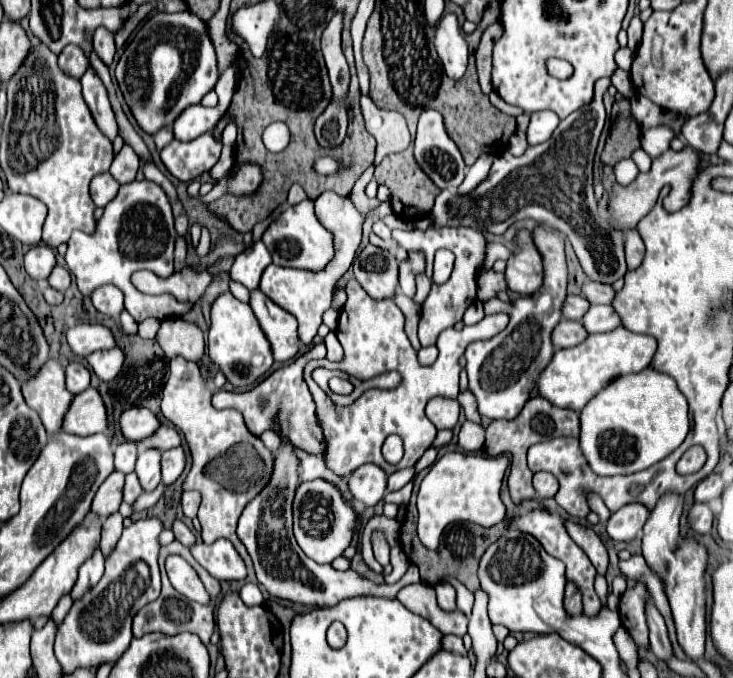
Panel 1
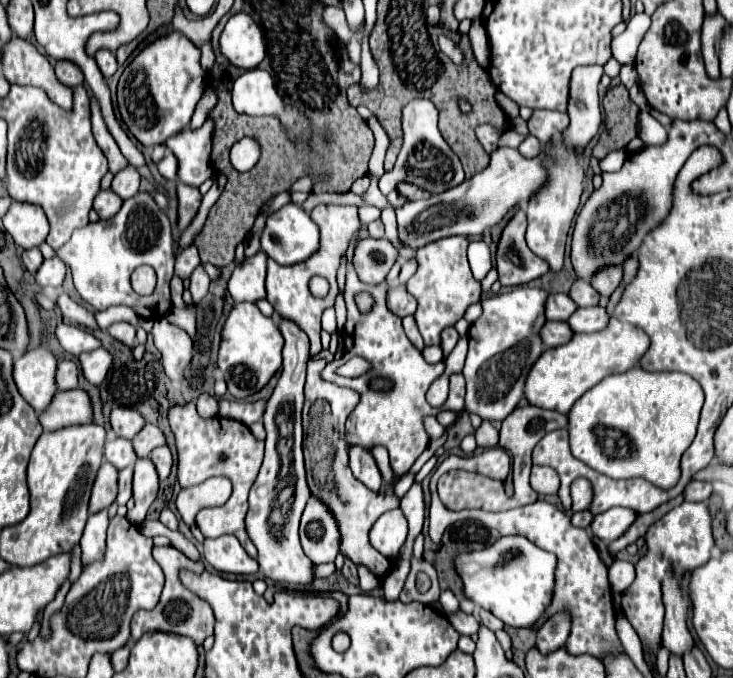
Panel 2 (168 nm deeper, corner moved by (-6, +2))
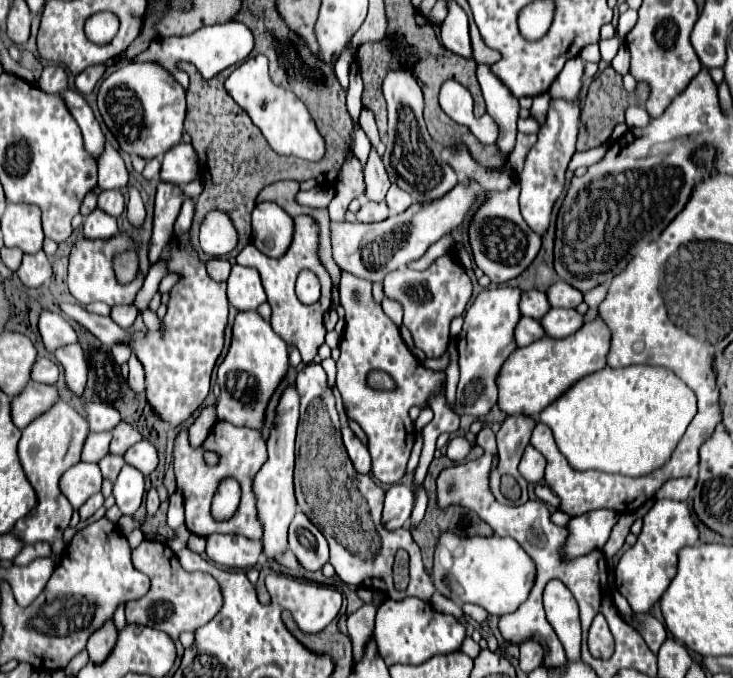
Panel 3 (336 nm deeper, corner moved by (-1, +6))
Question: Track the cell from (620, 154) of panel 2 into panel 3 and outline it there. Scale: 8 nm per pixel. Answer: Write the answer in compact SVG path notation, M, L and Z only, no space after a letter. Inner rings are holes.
M601 145L597 149L589 149L589 151L575 151L571 161L569 161L569 171L575 171L577 167L589 167L597 161L601 161L601 157L605 155L605 151L609 149L609 145Z

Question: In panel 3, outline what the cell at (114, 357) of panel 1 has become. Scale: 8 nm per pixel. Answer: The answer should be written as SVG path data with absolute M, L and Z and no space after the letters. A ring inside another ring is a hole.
M73 343L73 345L59 347L59 349L55 349L53 355L55 355L57 363L63 367L67 389L73 395L81 397L85 383L87 383L87 359L85 359L81 345Z

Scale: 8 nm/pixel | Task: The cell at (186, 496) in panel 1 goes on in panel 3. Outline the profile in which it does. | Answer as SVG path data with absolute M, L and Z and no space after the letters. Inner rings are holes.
M173 493L169 501L169 513L167 513L167 525L169 527L179 527L185 523L185 513L183 513L183 497Z

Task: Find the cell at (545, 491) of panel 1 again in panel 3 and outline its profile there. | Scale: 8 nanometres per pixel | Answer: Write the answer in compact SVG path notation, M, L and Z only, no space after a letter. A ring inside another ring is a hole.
M527 445L523 459L519 463L519 473L529 481L529 483L541 483L543 481L543 471L545 471L545 457L531 445Z

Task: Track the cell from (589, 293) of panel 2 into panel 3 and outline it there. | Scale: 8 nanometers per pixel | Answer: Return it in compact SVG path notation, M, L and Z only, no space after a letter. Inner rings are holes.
M557 281L553 283L547 291L547 301L549 301L549 307L563 307L563 309L575 309L581 301L583 301L583 295L581 291L573 291L573 287L565 285L563 281Z

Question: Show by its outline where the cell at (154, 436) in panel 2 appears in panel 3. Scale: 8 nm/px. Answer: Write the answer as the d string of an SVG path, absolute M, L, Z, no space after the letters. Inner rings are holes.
M117 423L117 427L113 427L113 439L109 443L109 453L115 453L115 455L123 455L127 451L129 445L141 441L141 433L135 431L135 427L131 427L129 423Z

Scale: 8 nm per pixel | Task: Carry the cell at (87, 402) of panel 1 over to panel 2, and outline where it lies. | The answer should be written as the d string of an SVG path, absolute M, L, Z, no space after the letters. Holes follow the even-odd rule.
M84 389L60 391L46 409L40 413L44 431L56 431L72 425L90 425L92 419L92 401Z

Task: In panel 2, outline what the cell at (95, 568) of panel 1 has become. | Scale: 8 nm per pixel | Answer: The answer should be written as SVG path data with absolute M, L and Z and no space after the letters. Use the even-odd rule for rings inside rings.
M106 509L90 515L86 529L84 529L84 535L80 539L84 567L88 563L96 563L104 557L104 553L106 553L106 529L108 529L108 511Z

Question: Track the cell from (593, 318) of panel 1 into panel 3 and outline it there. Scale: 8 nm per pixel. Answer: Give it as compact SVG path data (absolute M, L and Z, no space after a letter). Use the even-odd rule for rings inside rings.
M549 309L539 323L547 337L563 339L583 325L583 315L579 315L575 309Z

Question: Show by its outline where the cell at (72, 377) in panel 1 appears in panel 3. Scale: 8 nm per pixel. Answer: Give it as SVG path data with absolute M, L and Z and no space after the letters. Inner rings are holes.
M39 357L31 369L31 379L37 381L37 383L47 383L47 385L53 385L59 377L59 367L45 359L45 357Z

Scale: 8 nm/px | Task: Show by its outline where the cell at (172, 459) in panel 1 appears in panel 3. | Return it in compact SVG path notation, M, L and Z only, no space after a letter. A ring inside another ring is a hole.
M139 441L139 443L131 445L131 447L125 451L123 459L125 459L131 467L139 469L145 477L147 477L147 475L157 467L157 463L159 463L159 459L157 459L157 449L155 449L149 441Z

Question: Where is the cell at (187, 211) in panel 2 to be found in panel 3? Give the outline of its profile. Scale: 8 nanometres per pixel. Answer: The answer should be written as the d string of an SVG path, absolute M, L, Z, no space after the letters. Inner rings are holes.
M159 183L153 209L153 235L149 241L149 267L159 259L165 243L173 237L173 223L183 203L181 187L171 183Z

